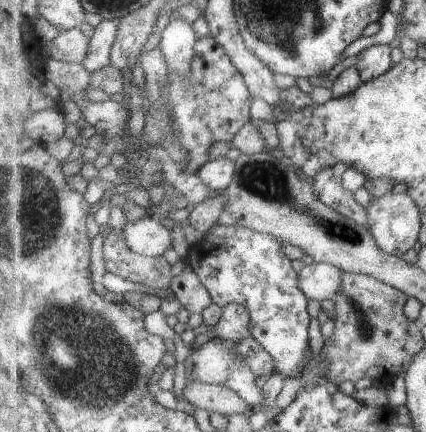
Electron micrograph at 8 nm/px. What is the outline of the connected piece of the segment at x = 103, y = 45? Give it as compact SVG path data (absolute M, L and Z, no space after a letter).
M102 20L91 36L90 52L82 66L90 72L90 76L112 64L112 45L118 36L119 20Z

